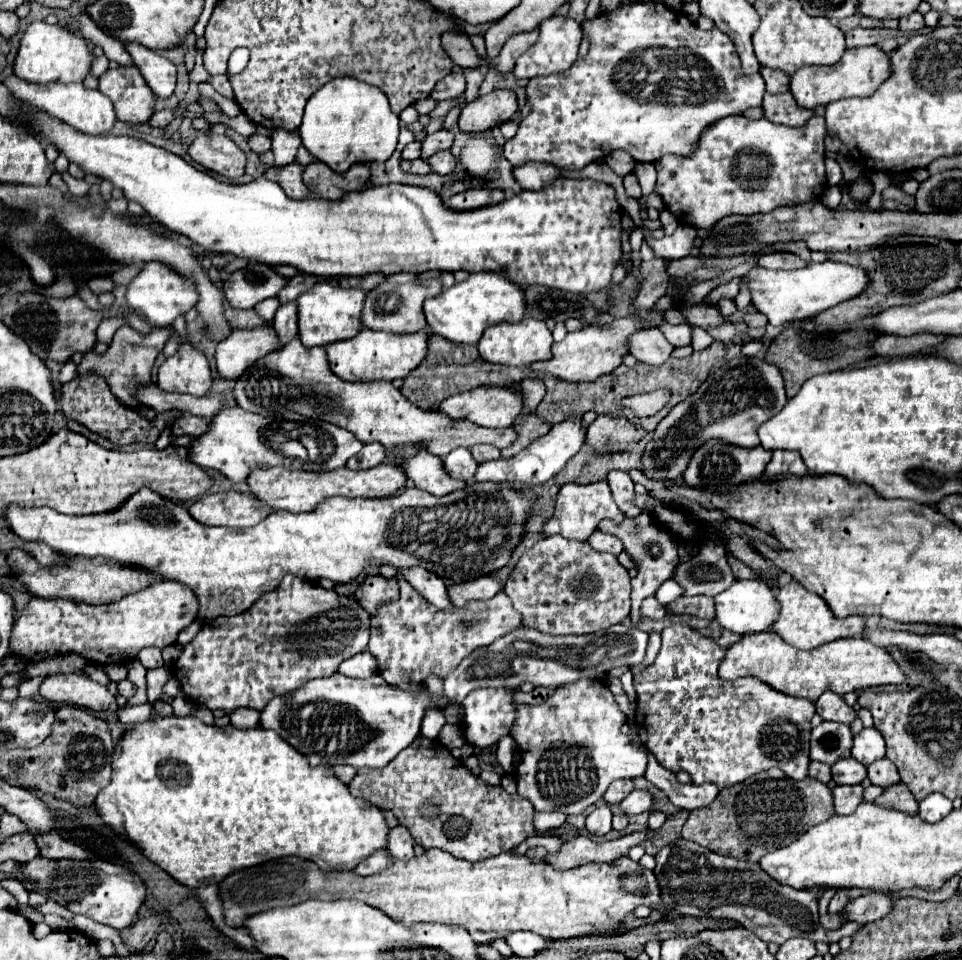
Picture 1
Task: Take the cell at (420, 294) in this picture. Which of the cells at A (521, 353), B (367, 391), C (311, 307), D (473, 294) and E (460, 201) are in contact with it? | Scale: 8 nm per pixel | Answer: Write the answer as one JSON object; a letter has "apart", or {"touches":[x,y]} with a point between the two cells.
{"A":"apart","B":"apart","C":{"touches":[362,309]},"D":{"touches":[423,310]},"E":"apart"}

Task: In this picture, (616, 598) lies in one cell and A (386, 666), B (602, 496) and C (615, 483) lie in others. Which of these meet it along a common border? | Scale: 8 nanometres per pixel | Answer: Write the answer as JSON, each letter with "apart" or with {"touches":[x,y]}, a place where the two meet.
{"A":{"touches":[513,606]},"B":{"touches":[565,537]},"C":"apart"}

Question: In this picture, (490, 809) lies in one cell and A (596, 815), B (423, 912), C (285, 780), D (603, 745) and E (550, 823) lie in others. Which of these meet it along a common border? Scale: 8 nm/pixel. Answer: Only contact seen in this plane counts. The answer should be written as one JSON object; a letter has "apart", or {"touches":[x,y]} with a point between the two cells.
{"A":"apart","B":{"touches":[467,859]},"C":{"touches":[363,799]},"D":{"touches":[528,800]},"E":{"touches":[533,823]}}

